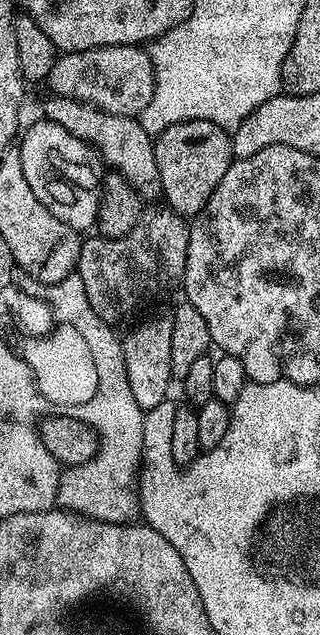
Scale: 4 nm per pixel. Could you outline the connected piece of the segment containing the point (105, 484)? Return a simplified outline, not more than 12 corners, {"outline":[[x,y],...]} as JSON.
{"outline":[[128,372],[60,410],[92,427],[88,464],[62,470],[57,505],[85,520],[130,524],[146,440]]}

